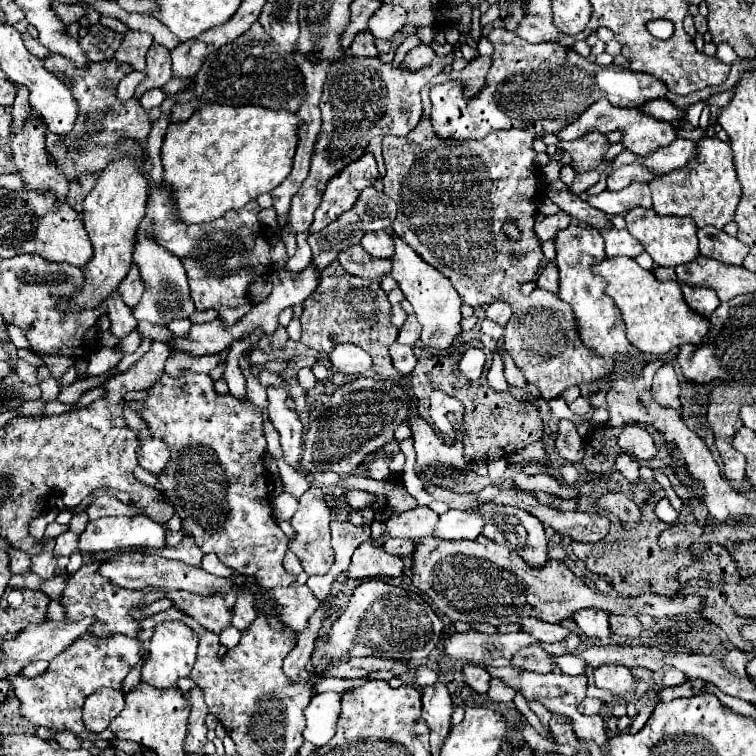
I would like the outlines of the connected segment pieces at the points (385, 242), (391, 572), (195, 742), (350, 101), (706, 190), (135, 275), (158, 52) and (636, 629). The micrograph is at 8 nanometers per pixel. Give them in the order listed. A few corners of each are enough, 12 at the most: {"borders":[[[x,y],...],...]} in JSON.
{"borders":[[[387,230],[367,232],[361,246],[373,258],[391,258],[393,238]],[[369,542],[355,550],[347,576],[403,576],[401,558]],[[199,688],[185,692],[191,706],[185,752],[203,754],[207,706]],[[345,54],[327,74],[311,172],[293,196],[293,234],[309,230],[325,184],[377,134],[407,136],[419,70]],[[699,140],[699,158],[649,182],[659,216],[699,228],[733,220],[733,150]],[[131,266],[119,284],[119,294],[129,308],[135,308],[143,294],[139,270]],[[165,46],[147,52],[145,80],[135,100],[151,88],[163,88],[172,78],[171,56]],[[611,616],[611,632],[637,638],[643,632],[635,616]]]}

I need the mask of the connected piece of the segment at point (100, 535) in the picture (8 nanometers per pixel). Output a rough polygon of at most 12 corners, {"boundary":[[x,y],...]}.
{"boundary":[[147,516],[91,520],[81,554],[127,546],[165,548],[165,528]]}

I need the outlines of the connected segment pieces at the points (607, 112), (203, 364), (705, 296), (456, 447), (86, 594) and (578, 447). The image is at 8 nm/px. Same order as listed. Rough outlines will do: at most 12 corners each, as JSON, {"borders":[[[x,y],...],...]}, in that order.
{"borders":[[[595,102],[559,140],[619,130],[639,158],[669,146],[677,130],[641,108]],[[229,350],[215,356],[192,357],[171,351],[165,372],[211,372]],[[683,284],[685,302],[709,316],[721,304],[715,290]],[[411,404],[413,428],[419,468],[427,464],[471,470],[463,444],[447,446]],[[87,564],[69,576],[65,616],[95,616],[97,638],[135,638],[149,590],[113,586]],[[561,420],[555,446],[559,456],[579,464],[583,438],[571,420]]]}

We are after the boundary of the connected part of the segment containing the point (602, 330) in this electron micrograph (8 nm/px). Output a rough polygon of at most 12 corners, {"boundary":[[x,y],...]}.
{"boundary":[[597,228],[557,232],[559,298],[571,304],[583,344],[625,354],[637,380],[643,354],[625,338],[619,308],[591,268],[605,260]]}

